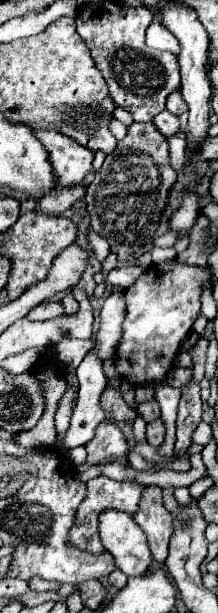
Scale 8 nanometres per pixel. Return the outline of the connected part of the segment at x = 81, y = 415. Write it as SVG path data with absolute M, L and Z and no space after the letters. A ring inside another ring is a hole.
M96 354L87 355L76 370L78 384L80 384L78 404L74 408L66 438L56 442L58 448L60 444L66 448L84 446L86 442L90 442L90 438L94 438L94 430L100 426L100 422L106 420L106 414L98 406L98 400L106 388L108 378L102 370L102 362L97 358Z

